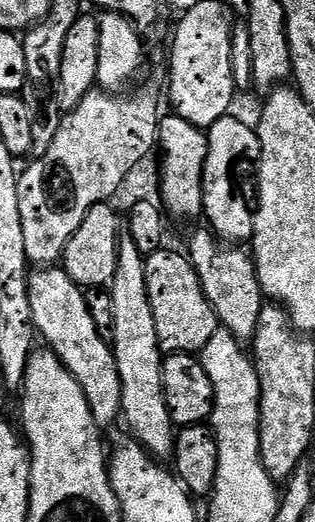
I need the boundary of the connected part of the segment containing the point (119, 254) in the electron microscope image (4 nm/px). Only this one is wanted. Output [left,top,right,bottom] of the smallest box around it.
[110,231,176,459]

